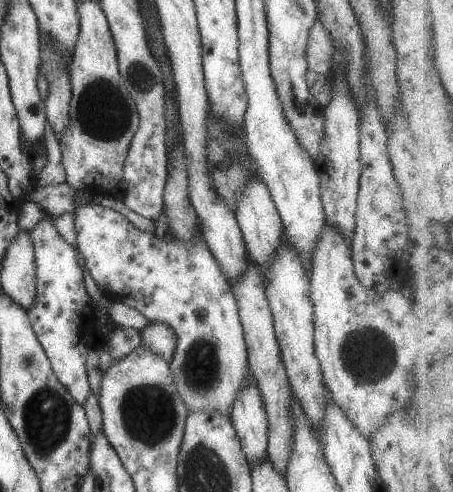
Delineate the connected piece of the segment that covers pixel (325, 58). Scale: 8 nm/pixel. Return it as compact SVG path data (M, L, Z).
M313 20L307 33L307 46L305 46L305 60L307 71L327 75L331 68L331 52L333 44L331 37L319 20Z

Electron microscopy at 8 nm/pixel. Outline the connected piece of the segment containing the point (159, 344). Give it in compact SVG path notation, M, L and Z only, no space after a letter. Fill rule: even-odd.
M149 321L140 330L141 344L149 348L149 352L161 356L165 362L170 362L175 348L176 336L165 322Z

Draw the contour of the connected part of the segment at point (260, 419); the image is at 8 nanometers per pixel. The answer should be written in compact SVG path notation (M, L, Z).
M251 371L245 372L245 380L233 398L229 420L237 434L241 450L249 466L266 458L268 441L268 422L263 410L263 403L257 384L251 376Z

